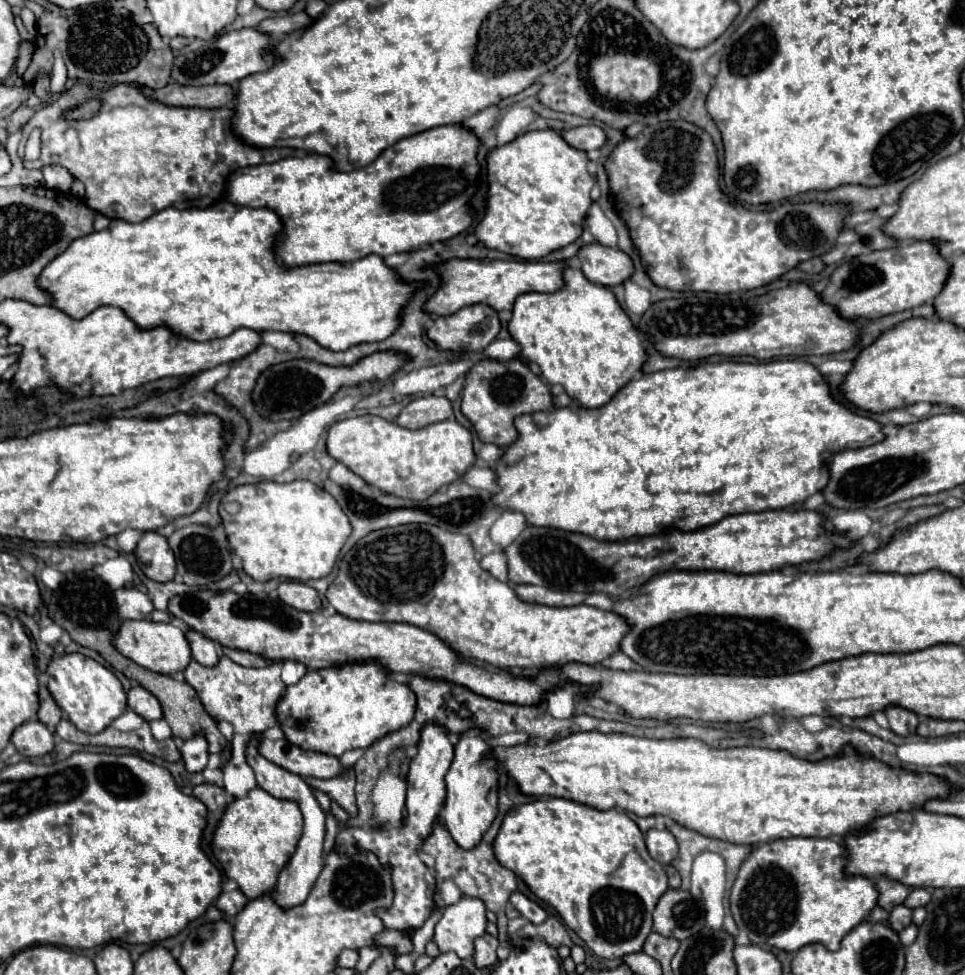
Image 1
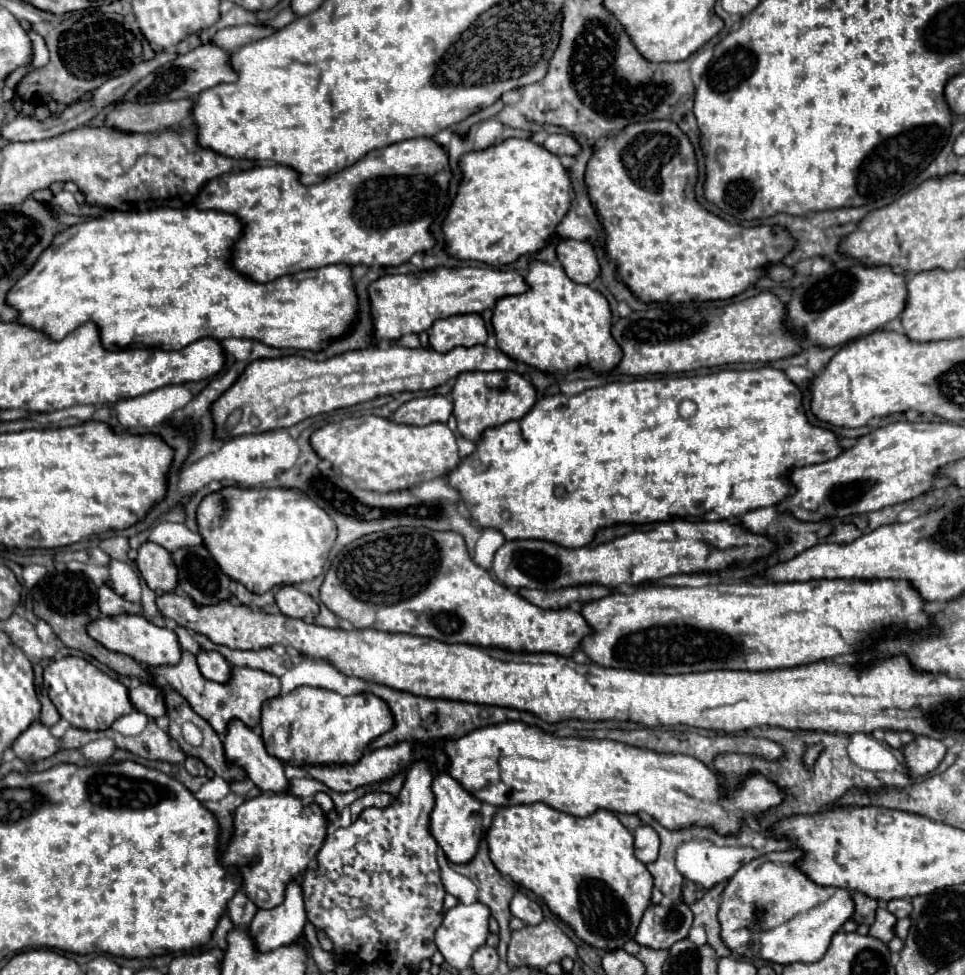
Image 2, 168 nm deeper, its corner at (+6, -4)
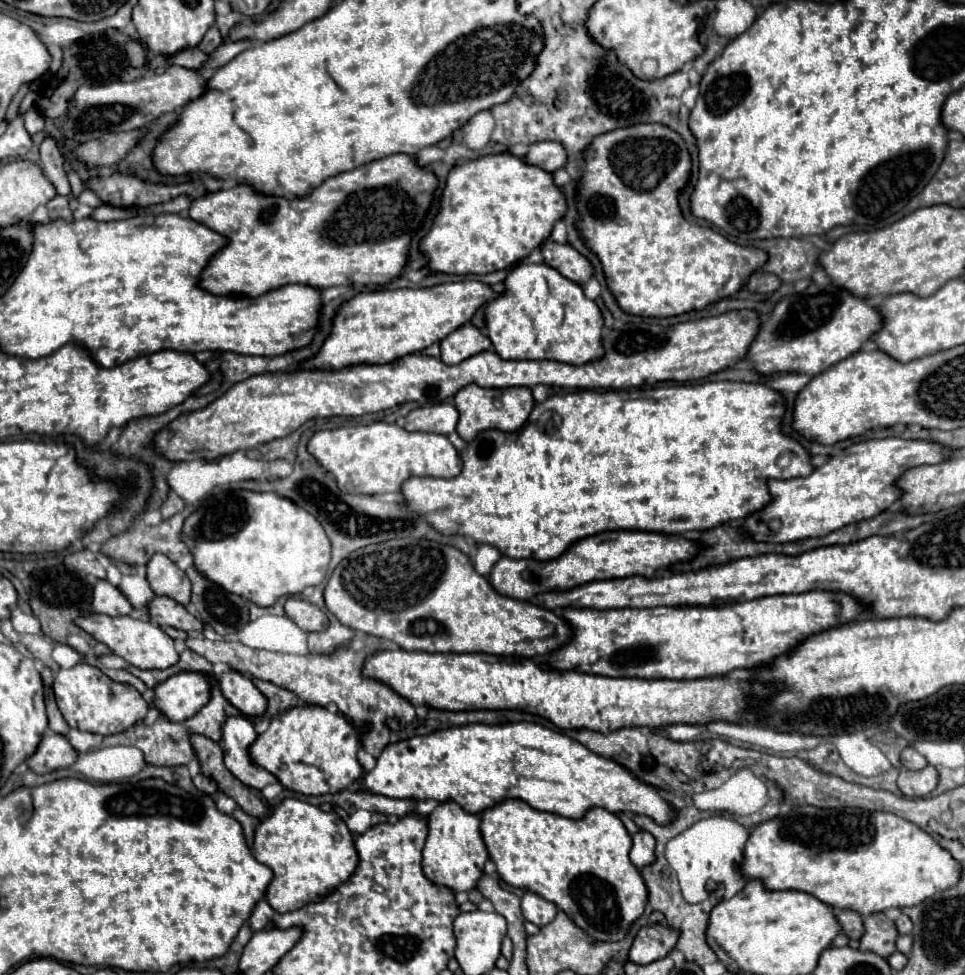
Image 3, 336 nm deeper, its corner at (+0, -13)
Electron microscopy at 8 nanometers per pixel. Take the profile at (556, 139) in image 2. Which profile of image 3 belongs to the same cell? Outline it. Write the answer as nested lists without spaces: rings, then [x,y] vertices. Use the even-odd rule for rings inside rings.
[[[540,141],[530,145],[528,153],[524,155],[524,161],[528,165],[536,165],[544,171],[556,171],[560,167],[564,167],[564,147],[560,147],[560,143],[552,143],[552,141]]]

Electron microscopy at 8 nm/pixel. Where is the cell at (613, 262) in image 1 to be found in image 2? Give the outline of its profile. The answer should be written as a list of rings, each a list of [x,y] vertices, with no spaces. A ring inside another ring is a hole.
[[[562,240],[556,246],[556,254],[570,280],[578,284],[592,284],[600,278],[600,264],[590,242]]]

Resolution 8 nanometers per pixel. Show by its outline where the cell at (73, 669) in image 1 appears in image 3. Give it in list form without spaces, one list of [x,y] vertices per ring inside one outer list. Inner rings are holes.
[[[78,663],[70,669],[60,669],[54,677],[54,693],[66,723],[78,731],[90,731],[98,735],[122,733],[142,721],[148,713],[148,703],[132,685],[112,681],[100,669],[88,663]]]

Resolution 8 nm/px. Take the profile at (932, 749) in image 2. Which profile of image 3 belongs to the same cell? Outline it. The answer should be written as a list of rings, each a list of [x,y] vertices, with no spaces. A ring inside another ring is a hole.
[[[928,765],[924,771],[904,771],[900,769],[898,777],[898,789],[906,797],[926,797],[934,791],[938,779],[936,779],[936,769]]]

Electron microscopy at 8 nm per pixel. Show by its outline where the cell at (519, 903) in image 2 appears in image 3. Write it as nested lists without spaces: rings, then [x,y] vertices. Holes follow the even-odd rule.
[[[526,891],[524,897],[522,897],[522,913],[524,913],[524,919],[538,925],[538,927],[544,927],[548,925],[554,917],[556,917],[556,905],[546,901],[544,897],[540,897],[538,893],[534,891]]]

